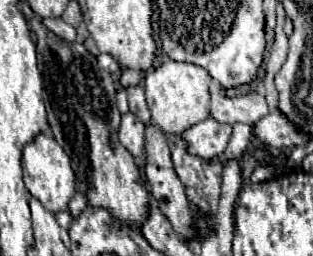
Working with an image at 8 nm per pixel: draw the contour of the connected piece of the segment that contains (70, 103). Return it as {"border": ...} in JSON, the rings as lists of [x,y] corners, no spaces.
{"border":[[[29,18],[29,26],[37,34],[37,60],[45,82],[49,126],[55,140],[71,158],[77,190],[87,196],[89,206],[103,206],[111,210],[111,216],[135,228],[135,222],[147,214],[151,196],[145,190],[139,166],[117,138],[121,114],[117,110],[117,90],[111,74],[95,68],[97,58],[91,56],[83,44],[61,40],[33,18]]]}

